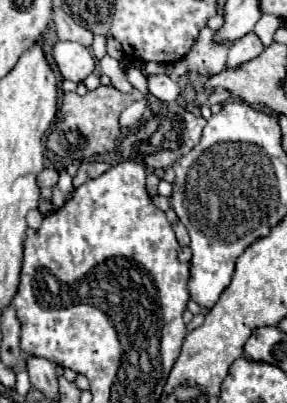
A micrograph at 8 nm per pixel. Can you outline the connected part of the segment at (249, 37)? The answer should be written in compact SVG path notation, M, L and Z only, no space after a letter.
M247 33L245 37L237 39L233 43L233 47L229 49L229 55L227 55L227 67L229 69L239 69L243 67L245 63L249 63L251 59L255 59L261 51L263 51L263 43L259 41L259 37L255 33Z

